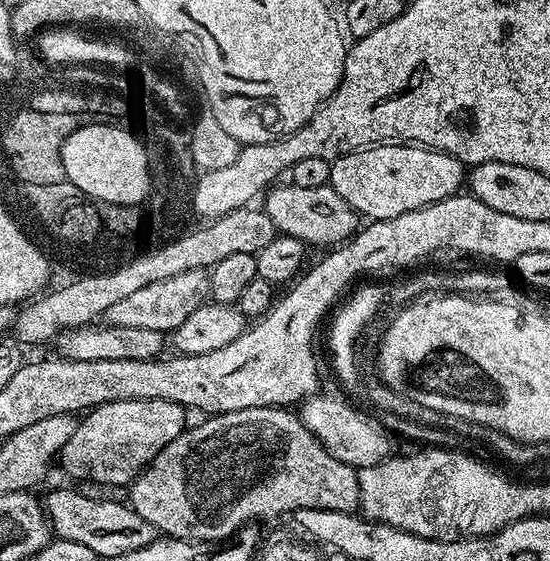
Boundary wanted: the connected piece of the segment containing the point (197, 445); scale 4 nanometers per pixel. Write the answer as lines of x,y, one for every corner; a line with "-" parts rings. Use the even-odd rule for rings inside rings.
251,406
245,410
213,414
203,420
205,422
197,426
189,425
177,438
170,440
170,444
166,444
131,483
132,509
142,516
142,520
150,520
161,535
182,538
186,542
220,544
231,539
243,522
255,523
259,514
287,515
302,510
351,514
359,507
357,471
334,457
308,431
299,413
278,406

